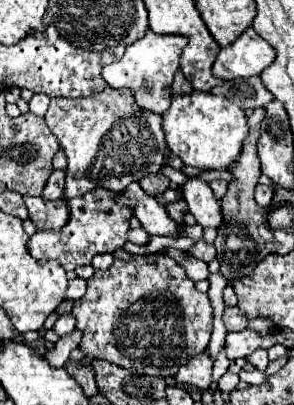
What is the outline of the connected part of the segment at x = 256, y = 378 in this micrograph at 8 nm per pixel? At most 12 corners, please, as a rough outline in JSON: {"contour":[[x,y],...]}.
{"contour":[[242,370],[241,381],[252,386],[261,385],[267,379],[265,372]]}

